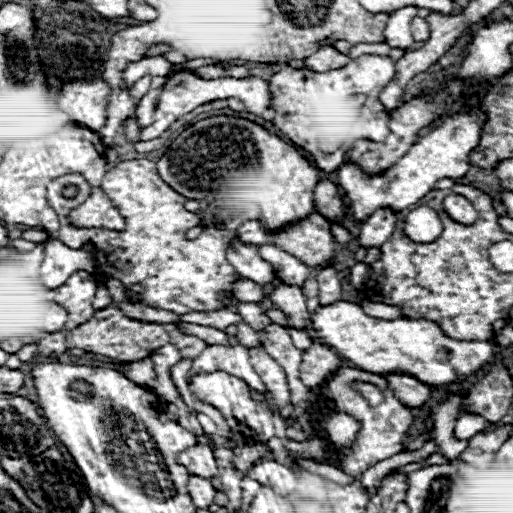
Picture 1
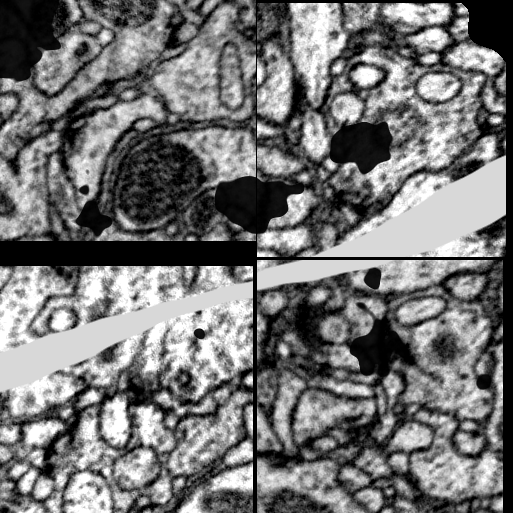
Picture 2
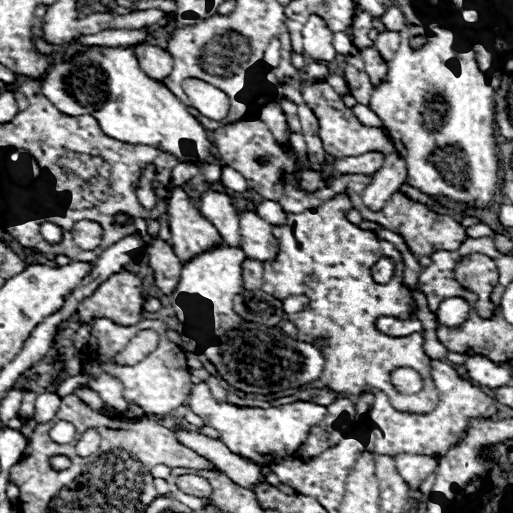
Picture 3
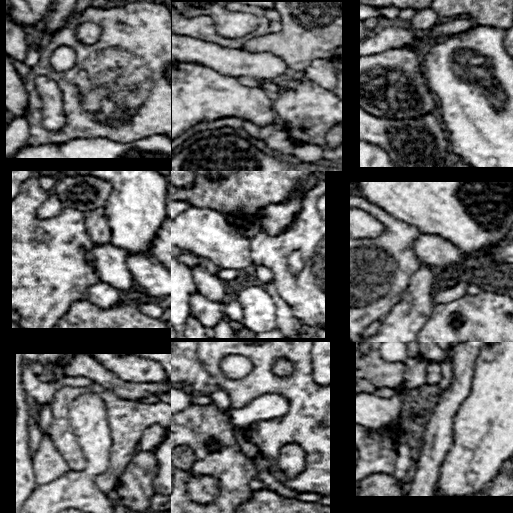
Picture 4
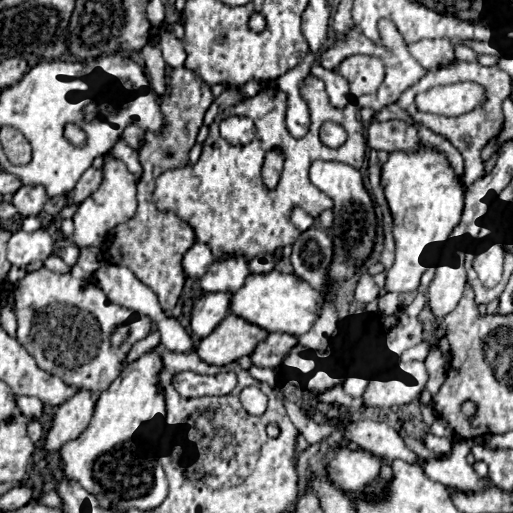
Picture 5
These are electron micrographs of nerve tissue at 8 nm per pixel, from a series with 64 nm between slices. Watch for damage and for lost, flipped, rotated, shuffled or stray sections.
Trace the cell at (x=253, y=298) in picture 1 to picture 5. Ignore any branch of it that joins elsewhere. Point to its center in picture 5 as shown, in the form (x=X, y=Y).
(x=198, y=259)

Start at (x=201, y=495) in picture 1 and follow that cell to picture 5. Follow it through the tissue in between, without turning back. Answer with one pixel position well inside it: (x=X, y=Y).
(x=6, y=183)

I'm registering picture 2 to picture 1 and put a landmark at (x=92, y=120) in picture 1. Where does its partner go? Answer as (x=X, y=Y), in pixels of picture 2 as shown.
(x=35, y=224)

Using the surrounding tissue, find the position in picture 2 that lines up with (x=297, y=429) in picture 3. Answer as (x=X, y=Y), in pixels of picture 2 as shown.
(x=78, y=173)

